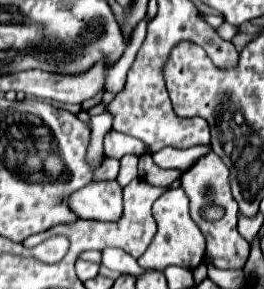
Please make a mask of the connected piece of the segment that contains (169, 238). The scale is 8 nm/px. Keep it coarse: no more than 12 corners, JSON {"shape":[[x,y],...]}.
{"shape":[[183,189],[153,203],[157,235],[139,257],[143,269],[193,271],[205,237],[189,217]]}

